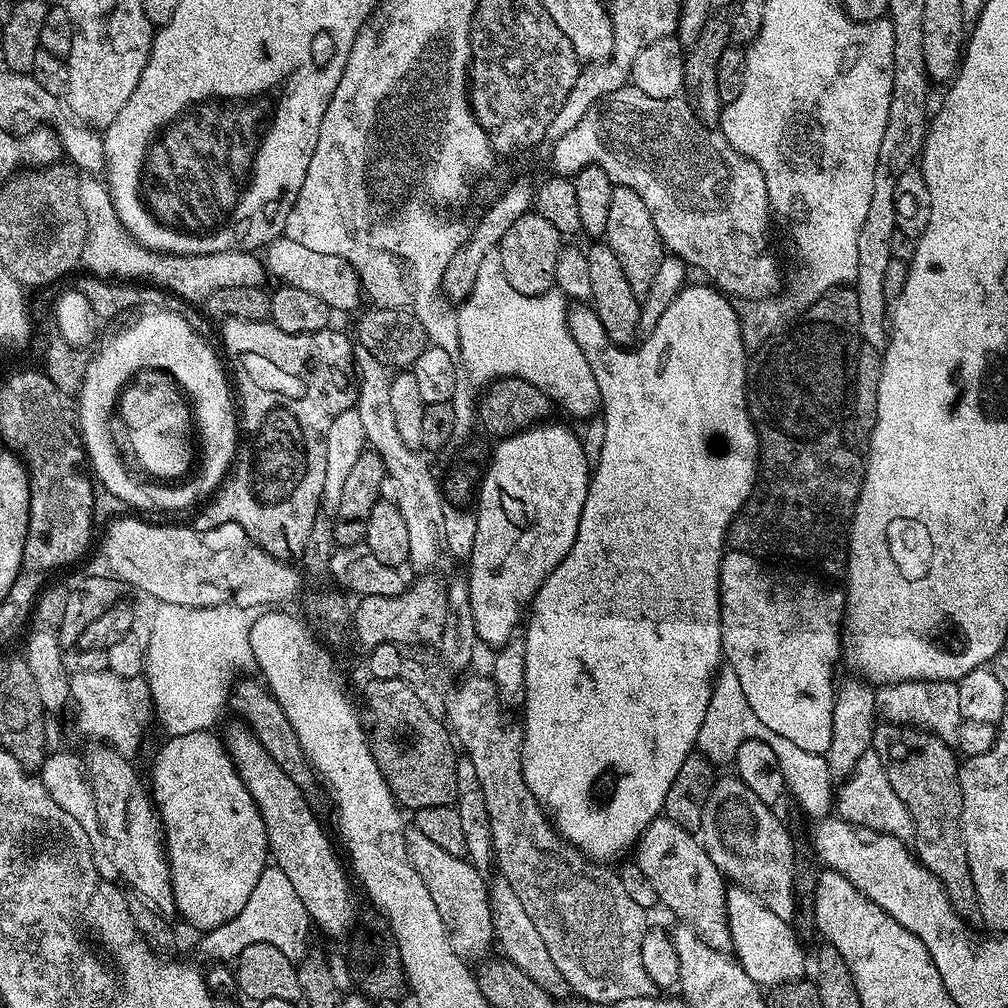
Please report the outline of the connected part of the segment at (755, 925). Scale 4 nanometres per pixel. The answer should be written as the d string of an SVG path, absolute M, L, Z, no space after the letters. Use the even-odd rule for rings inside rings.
M739 886L729 887L724 901L732 939L731 951L742 970L750 974L755 984L775 986L801 979L805 975L804 948L800 945L799 938L792 933L793 925L789 921L778 918L778 914L760 903L760 899L753 892Z

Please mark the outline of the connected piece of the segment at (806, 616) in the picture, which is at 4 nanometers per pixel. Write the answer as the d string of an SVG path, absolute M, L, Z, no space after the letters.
M725 551L720 563L722 656L727 667L738 674L742 694L746 694L750 710L754 710L754 718L758 718L758 722L762 722L766 730L790 738L794 746L799 746L810 754L823 756L828 751L832 737L832 719L836 705L832 667L842 660L846 592L843 587L827 588L824 585L827 583L815 575L805 574L800 570L775 572L772 568L764 568L764 564L763 559L751 552Z

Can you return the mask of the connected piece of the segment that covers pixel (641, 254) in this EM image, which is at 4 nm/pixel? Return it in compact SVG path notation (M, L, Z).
M613 187L602 240L610 246L610 250L614 250L614 255L626 274L626 282L630 282L630 290L634 290L634 294L642 298L654 282L654 273L664 260L666 249L650 218L650 210L646 210L646 202L642 202L642 198L634 194L634 190Z

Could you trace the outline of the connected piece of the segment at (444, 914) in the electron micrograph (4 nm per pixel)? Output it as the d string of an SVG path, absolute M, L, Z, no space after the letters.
M412 830L407 833L407 837L410 862L414 870L418 870L422 882L426 882L426 890L430 890L430 898L434 898L434 906L438 906L438 914L442 917L454 950L465 961L473 962L494 942L485 875L467 858L449 854L442 850L442 846L430 842L426 834Z

